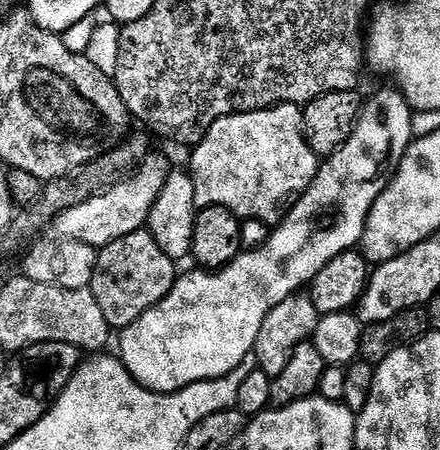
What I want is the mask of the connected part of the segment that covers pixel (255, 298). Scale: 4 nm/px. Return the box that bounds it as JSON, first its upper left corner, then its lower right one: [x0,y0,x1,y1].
[118,91,407,395]

